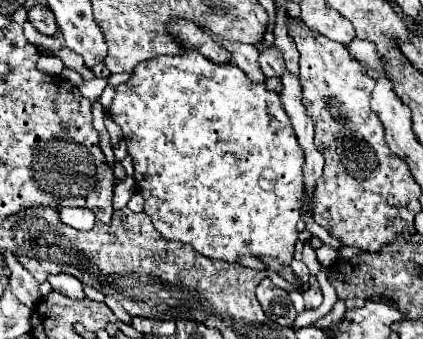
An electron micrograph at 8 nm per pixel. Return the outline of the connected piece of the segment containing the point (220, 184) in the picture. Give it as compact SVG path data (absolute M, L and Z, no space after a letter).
M185 51L183 55L167 57L167 55L157 55L145 63L139 63L133 71L133 77L115 87L115 99L111 105L111 117L113 121L123 129L123 139L127 143L127 151L133 157L135 165L135 189L145 197L145 213L153 219L155 229L165 237L165 239L175 239L181 243L191 245L197 253L205 255L207 259L215 261L227 261L235 263L239 257L277 257L283 267L287 267L293 261L295 253L295 243L297 243L297 223L301 219L301 197L303 197L303 151L297 143L297 137L293 135L291 119L285 113L281 99L275 91L269 91L265 83L247 83L245 73L229 63L225 67L217 67L217 63L209 63L201 53L197 51Z

